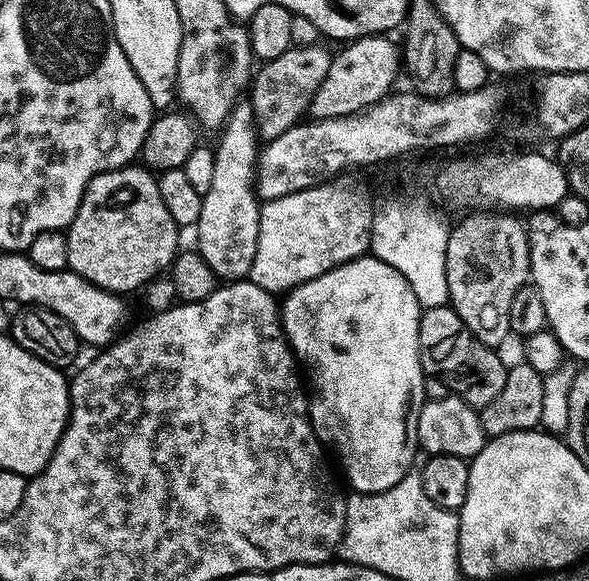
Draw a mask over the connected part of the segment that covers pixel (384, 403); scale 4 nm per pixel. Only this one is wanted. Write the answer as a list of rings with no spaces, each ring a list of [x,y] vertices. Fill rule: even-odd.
[[[373,256],[355,258],[330,272],[322,272],[314,280],[306,280],[306,284],[295,286],[287,294],[283,295],[279,303],[280,322],[284,326],[284,335],[288,338],[288,345],[292,347],[297,363],[306,371],[306,378],[312,381],[310,386],[310,401],[308,403],[308,415],[312,417],[312,427],[318,436],[321,446],[332,450],[340,457],[340,466],[348,477],[351,489],[357,494],[377,494],[386,492],[386,488],[394,488],[402,476],[408,474],[408,469],[417,461],[418,455],[418,416],[420,407],[424,405],[424,379],[426,377],[420,357],[418,356],[418,328],[420,327],[420,315],[422,307],[415,298],[414,289],[407,282],[406,276],[396,271],[390,264]]]

